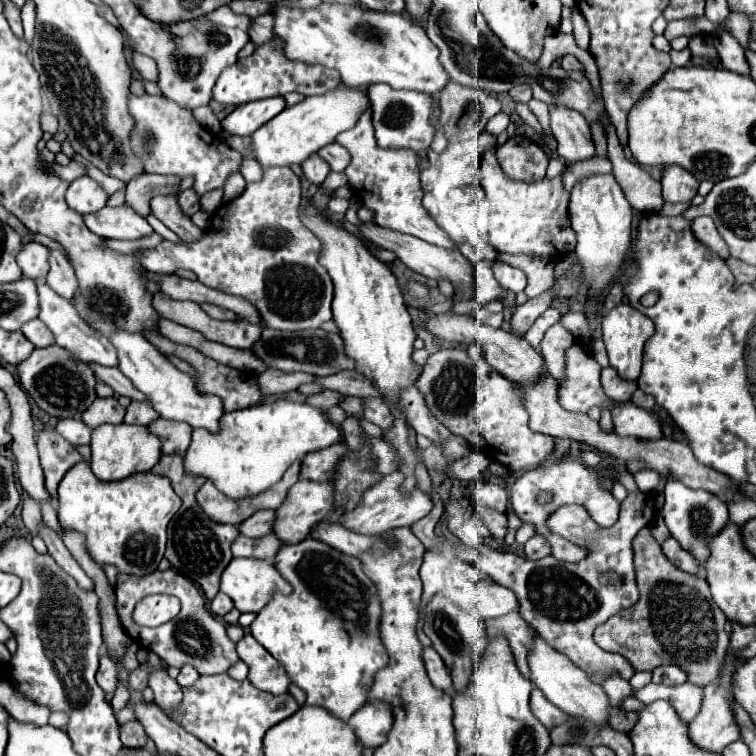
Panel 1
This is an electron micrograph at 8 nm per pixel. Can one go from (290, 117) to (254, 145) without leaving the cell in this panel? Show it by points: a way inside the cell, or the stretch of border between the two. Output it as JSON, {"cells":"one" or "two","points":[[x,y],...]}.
{"cells":"one","points":[[269,144]]}

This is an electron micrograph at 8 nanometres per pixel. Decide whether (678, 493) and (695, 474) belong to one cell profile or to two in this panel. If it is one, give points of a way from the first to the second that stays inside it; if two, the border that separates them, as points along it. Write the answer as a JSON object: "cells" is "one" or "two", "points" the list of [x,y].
{"cells":"two","points":[[668,481],[682,482],[685,486],[692,489],[707,490],[707,492],[716,494],[727,503]]}

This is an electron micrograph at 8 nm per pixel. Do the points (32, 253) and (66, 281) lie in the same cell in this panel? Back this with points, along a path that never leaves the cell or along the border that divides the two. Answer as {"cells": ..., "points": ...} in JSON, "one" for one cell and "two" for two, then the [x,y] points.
{"cells":"two","points":[[45,280],[50,270],[50,249]]}

